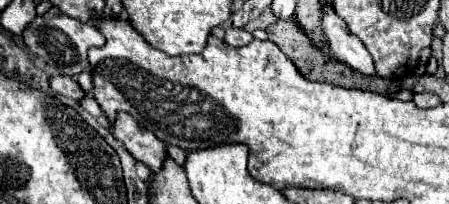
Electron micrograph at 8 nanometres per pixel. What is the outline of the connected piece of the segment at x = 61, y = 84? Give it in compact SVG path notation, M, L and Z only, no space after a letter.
M54 75L54 77L50 77L50 89L52 89L54 93L66 95L66 97L76 99L76 101L82 99L82 95L84 95L84 91L82 91L80 85L76 83L76 79L64 77L64 75Z

